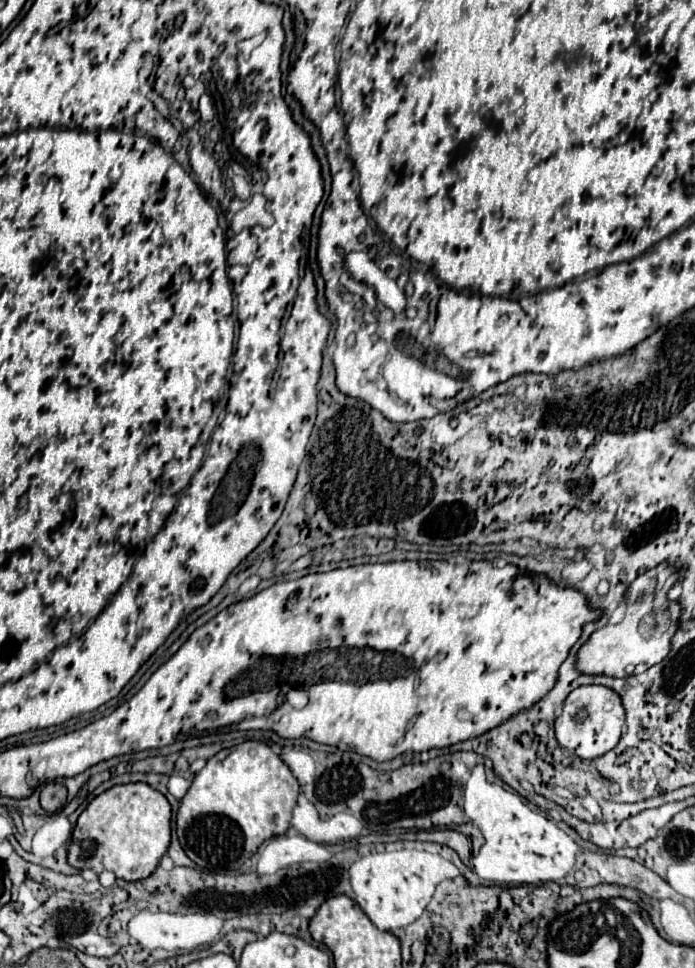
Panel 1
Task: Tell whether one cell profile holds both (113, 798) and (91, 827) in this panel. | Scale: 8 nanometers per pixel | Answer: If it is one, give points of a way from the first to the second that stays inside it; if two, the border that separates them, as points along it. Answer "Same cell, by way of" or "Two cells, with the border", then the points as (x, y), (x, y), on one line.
Same cell, by way of (106, 815)

